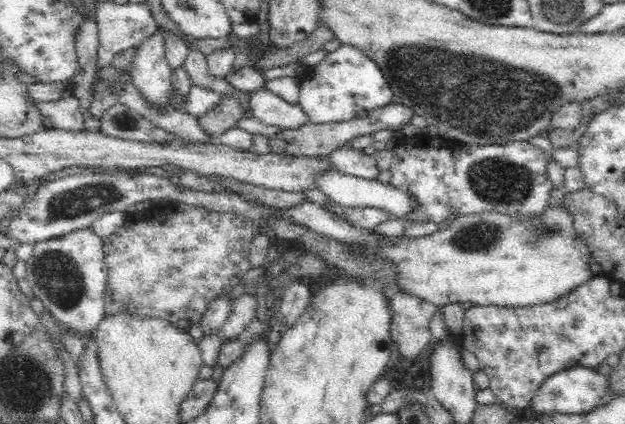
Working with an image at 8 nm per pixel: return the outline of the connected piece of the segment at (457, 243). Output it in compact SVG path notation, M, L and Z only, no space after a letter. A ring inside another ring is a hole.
M559 204L537 218L497 212L458 216L447 230L421 237L412 233L383 238L379 245L335 241L364 262L372 258L392 266L393 282L386 293L411 294L436 307L467 301L481 306L528 307L553 302L594 277L588 264L592 255L572 225L569 212Z

